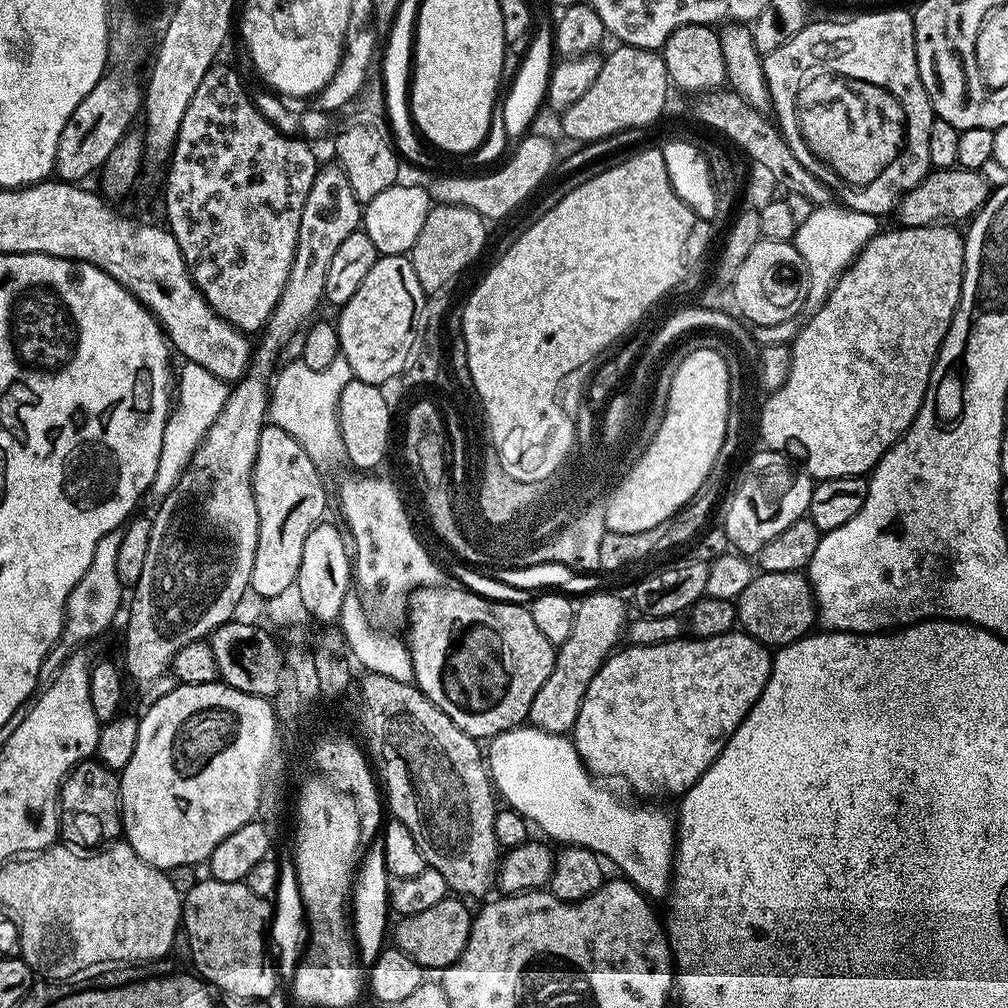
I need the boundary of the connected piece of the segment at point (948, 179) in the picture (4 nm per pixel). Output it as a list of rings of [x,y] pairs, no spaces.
[[[938,168],[929,171],[918,186],[911,188],[894,209],[899,223],[905,228],[917,228],[923,224],[956,222],[952,220],[971,221],[972,217],[983,208],[990,197],[990,187],[980,177],[979,171],[971,168]]]

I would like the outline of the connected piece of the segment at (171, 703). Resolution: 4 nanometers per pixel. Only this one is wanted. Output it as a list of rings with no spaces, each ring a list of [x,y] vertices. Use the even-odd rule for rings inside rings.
[[[217,682],[215,684],[181,684],[169,690],[165,696],[160,696],[148,708],[145,716],[139,717],[140,729],[138,730],[138,742],[134,746],[134,755],[130,762],[126,762],[124,771],[119,773],[120,778],[120,807],[122,809],[122,832],[126,835],[126,843],[150,866],[161,870],[173,870],[172,868],[184,868],[187,864],[203,865],[209,854],[222,842],[222,838],[230,838],[234,830],[238,830],[243,824],[248,824],[256,816],[259,802],[259,790],[262,786],[261,764],[266,758],[274,755],[273,749],[268,749],[268,743],[272,736],[268,733],[268,727],[274,724],[273,705],[265,697],[252,696],[234,689],[230,685]]]

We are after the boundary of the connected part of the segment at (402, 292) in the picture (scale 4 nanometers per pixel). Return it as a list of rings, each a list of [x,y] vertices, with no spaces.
[[[377,255],[370,274],[362,278],[362,286],[354,290],[354,298],[343,304],[340,317],[334,320],[340,356],[348,363],[347,371],[355,379],[381,386],[388,378],[401,375],[418,320],[418,306],[423,305],[425,297],[407,255]]]

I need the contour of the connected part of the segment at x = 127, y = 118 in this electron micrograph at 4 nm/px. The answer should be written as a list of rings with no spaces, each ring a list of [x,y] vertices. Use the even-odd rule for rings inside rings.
[[[111,72],[101,76],[94,90],[82,98],[58,138],[54,172],[61,180],[80,182],[83,176],[91,172],[99,173],[114,151],[114,146],[118,146],[120,139],[128,135],[133,127],[132,119],[141,115],[145,100],[141,82],[139,84],[128,72]]]

